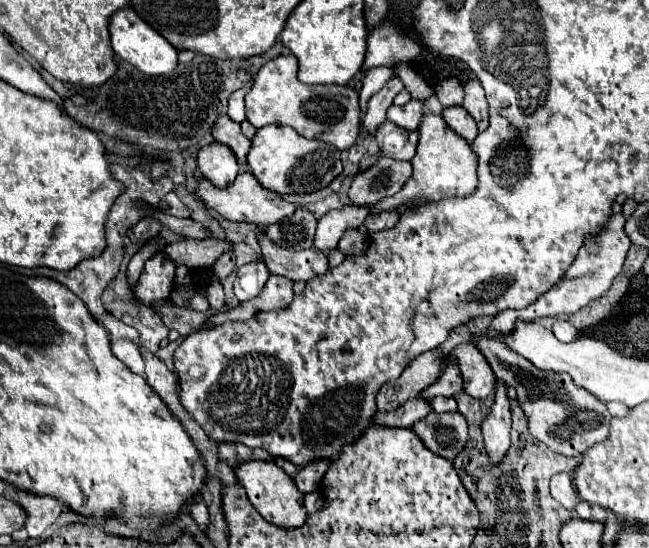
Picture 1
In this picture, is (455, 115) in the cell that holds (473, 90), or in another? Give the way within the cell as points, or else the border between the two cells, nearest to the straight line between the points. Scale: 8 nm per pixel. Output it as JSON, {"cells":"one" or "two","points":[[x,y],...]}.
{"cells":"two","points":[[461,105],[468,111],[468,114],[472,115],[472,118],[474,118],[474,120],[476,121],[479,133]]}

